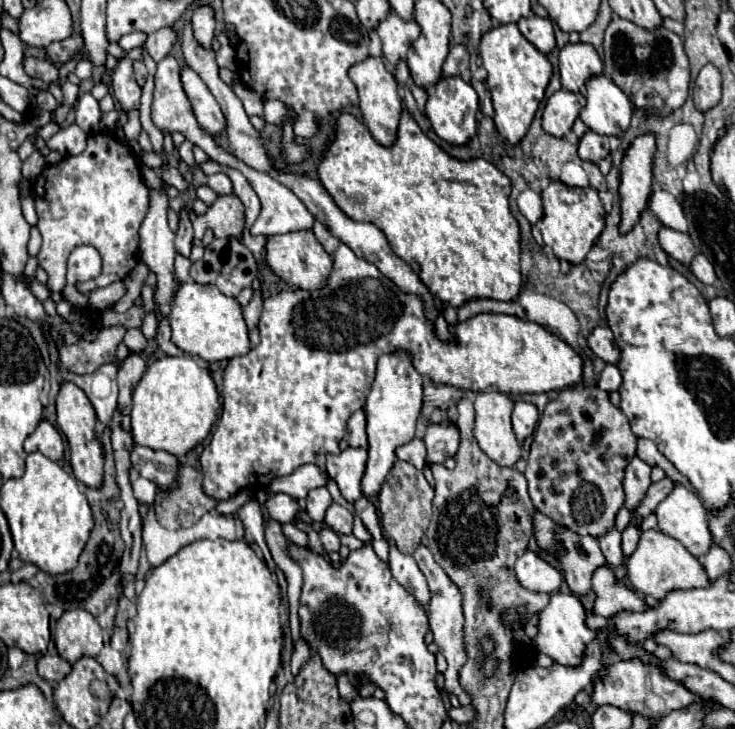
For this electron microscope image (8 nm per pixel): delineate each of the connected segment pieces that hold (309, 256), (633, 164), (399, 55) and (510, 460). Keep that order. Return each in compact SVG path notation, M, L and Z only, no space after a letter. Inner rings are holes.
M297 230L289 234L269 236L265 242L265 264L289 286L301 290L315 290L321 288L333 268L333 258L325 252L311 230Z
M645 132L641 136L635 136L633 142L629 144L629 148L625 150L621 164L619 164L619 198L621 198L621 224L619 224L619 232L627 234L635 228L635 224L639 222L643 210L647 208L647 200L651 194L651 182L653 182L653 158L655 158L655 134L653 132Z
M391 10L387 18L379 24L377 34L383 42L383 56L389 62L391 70L395 70L397 64L407 58L407 52L411 44L419 38L421 28L415 24L415 20L405 22Z
M497 390L479 392L475 398L475 438L479 442L479 448L501 468L511 468L521 458L521 444L517 442L511 428L511 410L511 396L501 394Z

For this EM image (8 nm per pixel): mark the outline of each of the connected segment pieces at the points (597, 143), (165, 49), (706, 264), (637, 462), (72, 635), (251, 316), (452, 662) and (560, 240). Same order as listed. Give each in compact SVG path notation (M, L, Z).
M587 130L583 138L579 140L579 156L583 160L599 162L601 158L609 156L609 140L603 134L597 134L593 130Z
M161 28L161 30L157 30L157 32L147 36L145 50L149 52L149 56L155 62L159 62L159 60L163 60L171 52L175 40L177 40L177 32L173 28Z
M697 254L691 264L689 264L691 272L703 282L703 284L713 284L715 282L715 270L711 266L711 262L703 256L703 254Z
M633 456L633 460L625 468L623 488L625 488L625 506L635 508L639 500L643 498L643 492L647 492L651 484L651 466L645 464L639 456Z
M83 608L67 610L57 620L53 640L59 654L71 664L83 656L97 656L103 648L101 626Z
M253 282L255 288L255 296L253 300L243 308L243 318L247 324L247 330L255 330L259 316L261 316L261 308L263 308L263 300L261 300L261 292L259 292L259 282Z
M419 546L413 552L413 558L419 564L421 572L425 574L427 584L429 584L429 590L431 590L429 626L431 626L431 632L435 636L435 642L437 642L441 654L447 658L447 664L449 664L447 666L447 672L443 674L445 676L445 686L447 686L447 690L451 694L455 694L459 698L461 706L467 706L467 704L471 704L471 694L459 684L459 668L463 668L463 664L467 662L467 650L465 650L465 640L463 640L463 624L465 624L465 618L463 618L463 610L461 610L461 594L455 588L455 584L449 580L449 576L443 572L443 568L439 568L439 564L435 564L429 548Z
M551 182L541 192L543 194L543 216L537 222L537 228L541 230L543 244L549 246L559 260L581 264L605 228L605 208L597 196L597 190L593 188L575 188L573 192L577 194L577 198L575 202L569 202L569 204L561 200L563 190L569 190L569 188L561 182Z

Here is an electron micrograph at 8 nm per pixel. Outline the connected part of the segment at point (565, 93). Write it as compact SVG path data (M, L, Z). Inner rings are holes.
M567 88L557 90L553 96L547 98L547 104L543 108L543 130L551 136L565 136L579 116L581 108L581 92L571 92Z

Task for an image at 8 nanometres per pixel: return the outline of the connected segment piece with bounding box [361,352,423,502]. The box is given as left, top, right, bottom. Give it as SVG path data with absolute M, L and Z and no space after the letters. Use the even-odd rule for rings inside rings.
M393 352L393 354L379 356L377 376L375 376L375 382L371 386L371 392L365 404L369 460L367 460L361 486L369 502L373 502L379 496L385 476L389 474L389 470L393 468L397 460L395 450L415 438L415 426L417 426L417 418L421 412L421 394L423 394L423 380L411 366L411 360L405 352Z

